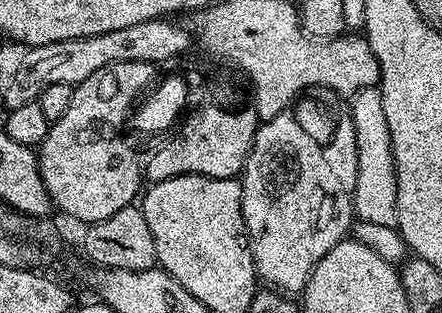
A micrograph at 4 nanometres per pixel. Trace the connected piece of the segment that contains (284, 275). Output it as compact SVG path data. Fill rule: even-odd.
M281 115L267 119L259 125L254 137L240 176L242 219L259 279L287 296L298 296L306 289L316 264L351 233L351 223L356 218L354 189L358 179L355 126L348 118L339 121L330 116L326 119L328 138L318 140L303 127L292 126L283 131L282 121Z

